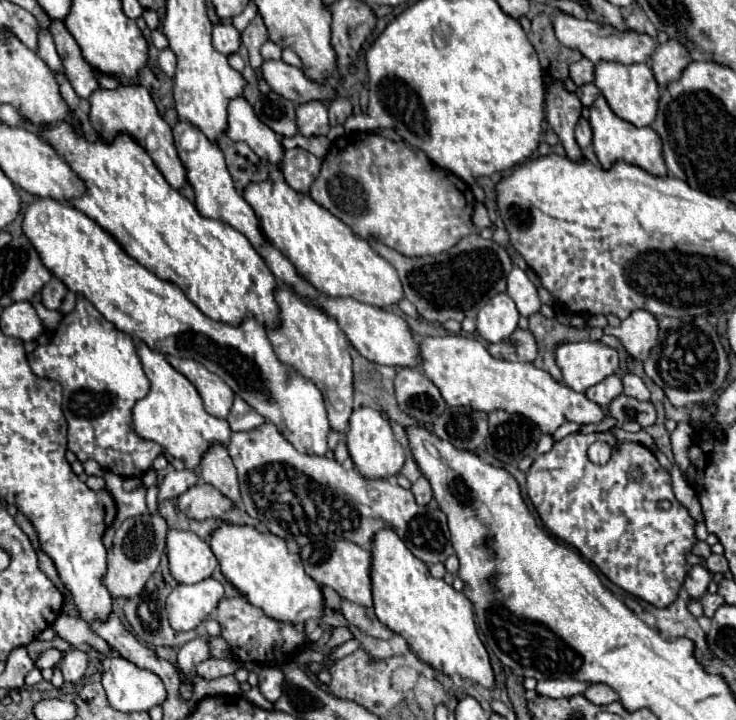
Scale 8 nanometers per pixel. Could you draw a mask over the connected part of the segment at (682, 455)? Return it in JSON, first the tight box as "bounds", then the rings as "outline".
{"bounds":[671,421,693,479],"outline":[[[679,421],[677,429],[671,433],[671,445],[673,445],[673,453],[675,453],[675,463],[679,465],[685,479],[687,479],[687,469],[689,469],[687,447],[691,445],[691,439],[693,439],[691,425],[685,421]]]}

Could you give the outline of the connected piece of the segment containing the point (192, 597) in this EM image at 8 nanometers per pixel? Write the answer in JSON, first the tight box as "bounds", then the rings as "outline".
{"bounds":[167,577,223,631],"outline":[[[213,577],[193,585],[177,585],[167,599],[167,615],[177,631],[195,629],[205,621],[223,597],[223,585]]]}

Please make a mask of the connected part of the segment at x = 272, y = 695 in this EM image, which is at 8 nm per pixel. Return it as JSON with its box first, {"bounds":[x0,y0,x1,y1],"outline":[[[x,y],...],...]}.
{"bounds":[259,667,285,703],"outline":[[[265,667],[259,673],[259,691],[263,693],[263,697],[271,703],[275,703],[281,697],[281,687],[285,681],[285,673],[277,667]]]}

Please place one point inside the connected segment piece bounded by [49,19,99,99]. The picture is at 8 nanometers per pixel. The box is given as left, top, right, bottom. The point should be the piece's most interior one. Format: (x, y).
(80, 74)

